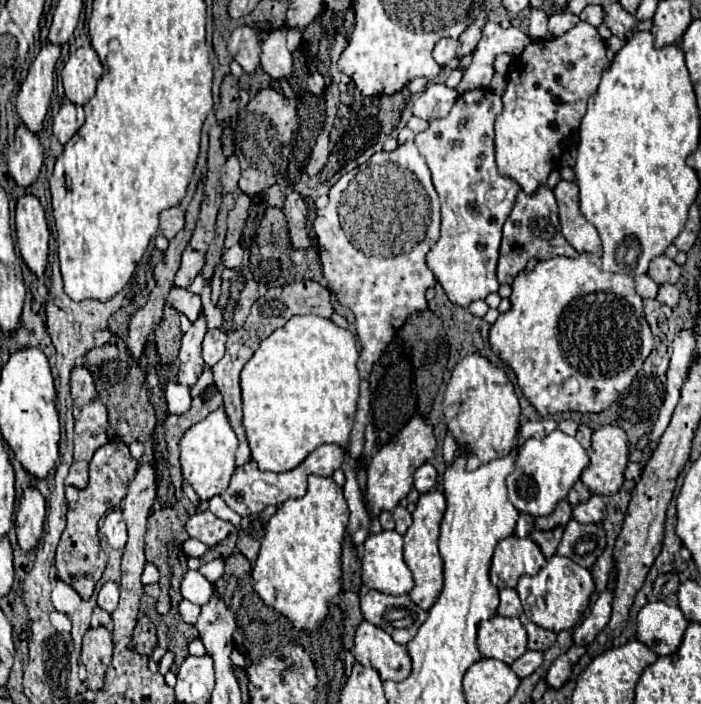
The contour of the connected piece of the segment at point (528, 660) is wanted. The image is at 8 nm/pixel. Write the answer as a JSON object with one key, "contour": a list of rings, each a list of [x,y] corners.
{"contour":[[[527,650],[519,660],[515,660],[515,662],[511,664],[511,670],[523,680],[523,678],[531,676],[541,664],[543,664],[543,652]]]}

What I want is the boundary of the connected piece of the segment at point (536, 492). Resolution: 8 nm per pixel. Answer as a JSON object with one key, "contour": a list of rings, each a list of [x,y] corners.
{"contour":[[[553,430],[543,440],[527,440],[517,454],[515,474],[507,476],[509,500],[519,512],[527,512],[531,516],[547,516],[553,512],[559,500],[563,500],[569,488],[579,480],[581,470],[589,464],[589,456],[585,448],[573,438],[563,434],[561,430]]]}

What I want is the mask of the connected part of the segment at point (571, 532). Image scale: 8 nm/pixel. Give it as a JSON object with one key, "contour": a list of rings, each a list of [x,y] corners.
{"contour":[[[569,520],[561,544],[557,548],[557,554],[571,558],[583,568],[591,568],[595,560],[601,556],[603,548],[605,548],[605,534],[599,526]]]}

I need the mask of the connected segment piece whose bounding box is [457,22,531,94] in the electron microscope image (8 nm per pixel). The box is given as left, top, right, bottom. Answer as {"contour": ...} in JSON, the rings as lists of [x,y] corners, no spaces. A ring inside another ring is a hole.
{"contour":[[[485,22],[481,28],[481,40],[473,50],[473,60],[469,68],[463,72],[463,78],[457,86],[459,94],[487,88],[493,76],[493,60],[497,54],[519,56],[523,48],[531,42],[531,38],[517,28],[501,28],[499,24]]]}

